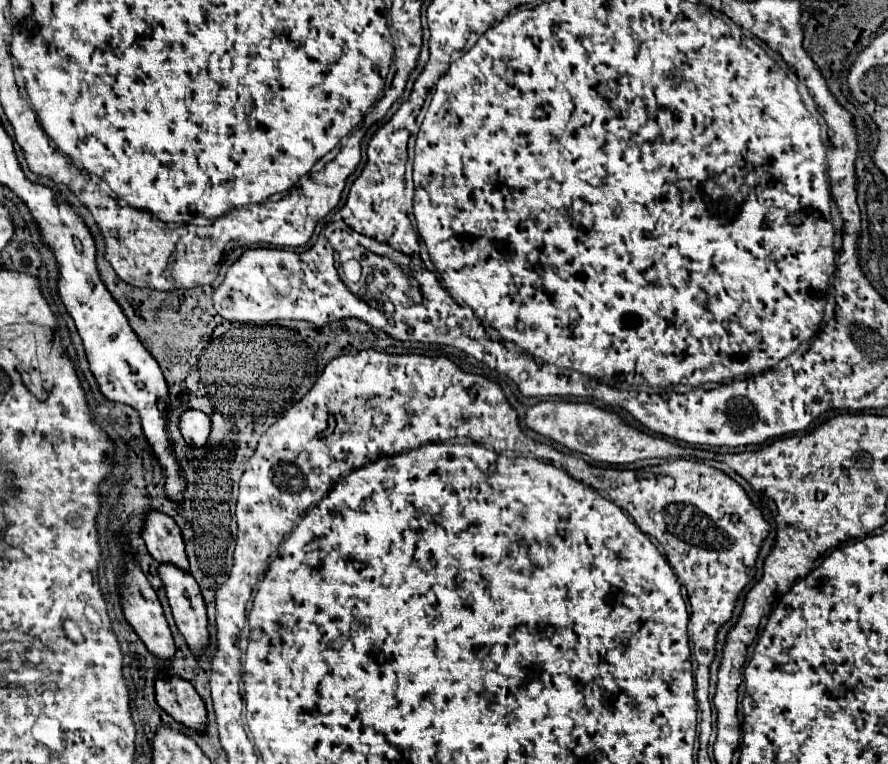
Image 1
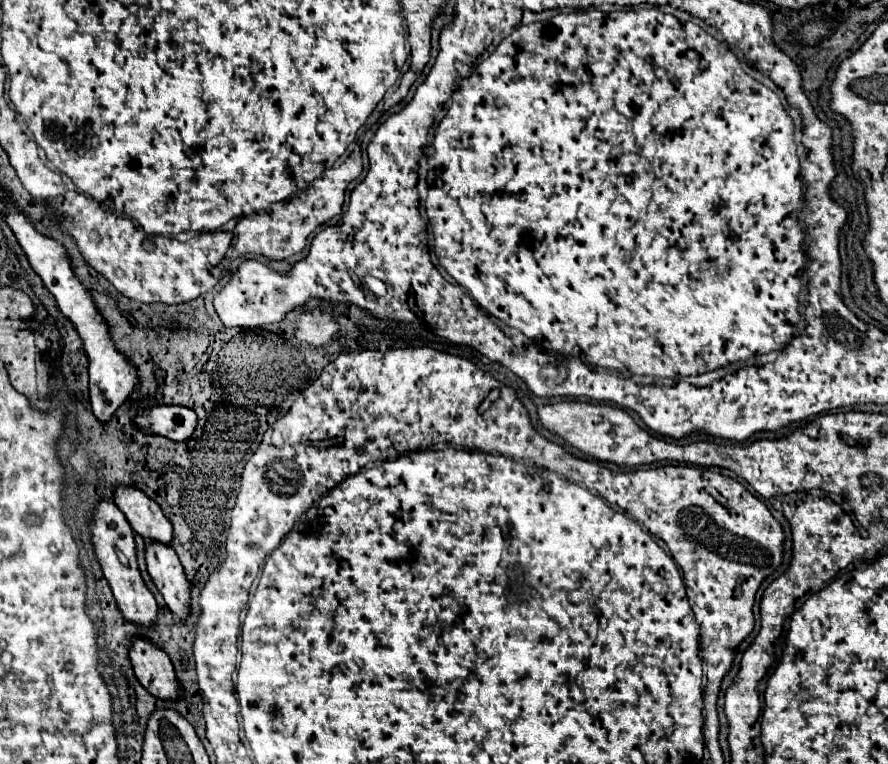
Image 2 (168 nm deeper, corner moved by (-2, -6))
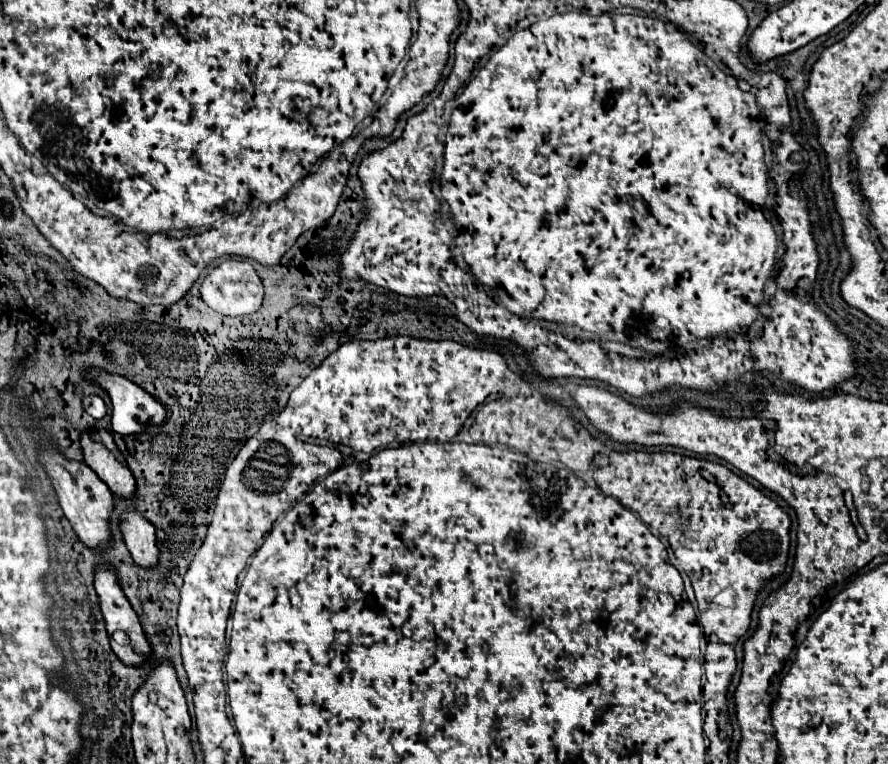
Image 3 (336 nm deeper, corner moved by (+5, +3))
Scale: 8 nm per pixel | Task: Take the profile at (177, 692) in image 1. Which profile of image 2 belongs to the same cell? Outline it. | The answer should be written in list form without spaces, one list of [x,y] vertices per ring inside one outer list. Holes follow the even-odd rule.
[[[139,634],[131,638],[129,660],[137,680],[153,696],[175,700],[181,694],[181,686],[175,678],[169,656],[161,648],[157,648],[149,638]]]

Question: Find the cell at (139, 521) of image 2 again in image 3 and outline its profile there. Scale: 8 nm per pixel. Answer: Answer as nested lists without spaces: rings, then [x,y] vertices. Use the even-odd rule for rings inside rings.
[[[92,429],[82,435],[84,463],[110,487],[120,499],[136,497],[136,481],[126,467],[122,453],[114,447],[114,439],[106,429]]]

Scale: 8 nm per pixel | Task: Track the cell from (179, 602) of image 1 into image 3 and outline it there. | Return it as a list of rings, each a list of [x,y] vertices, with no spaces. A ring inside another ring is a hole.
[[[124,513],[120,521],[120,529],[134,563],[138,563],[138,567],[142,569],[156,569],[160,559],[156,545],[156,527],[140,513]]]

